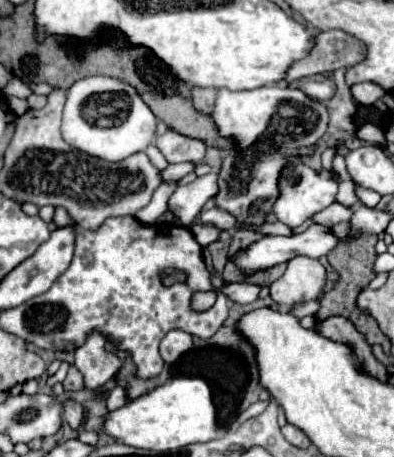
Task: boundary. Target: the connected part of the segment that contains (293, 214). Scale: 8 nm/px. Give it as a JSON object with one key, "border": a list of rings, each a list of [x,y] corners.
{"border":[[[297,162],[297,164],[289,164],[285,166],[281,178],[279,178],[279,186],[281,186],[281,196],[273,206],[273,212],[277,216],[277,220],[281,220],[283,224],[297,228],[301,226],[307,218],[311,218],[315,212],[327,208],[329,204],[335,202],[335,194],[337,194],[337,182],[331,180],[325,174],[317,174],[315,170],[307,168],[305,164]]]}

